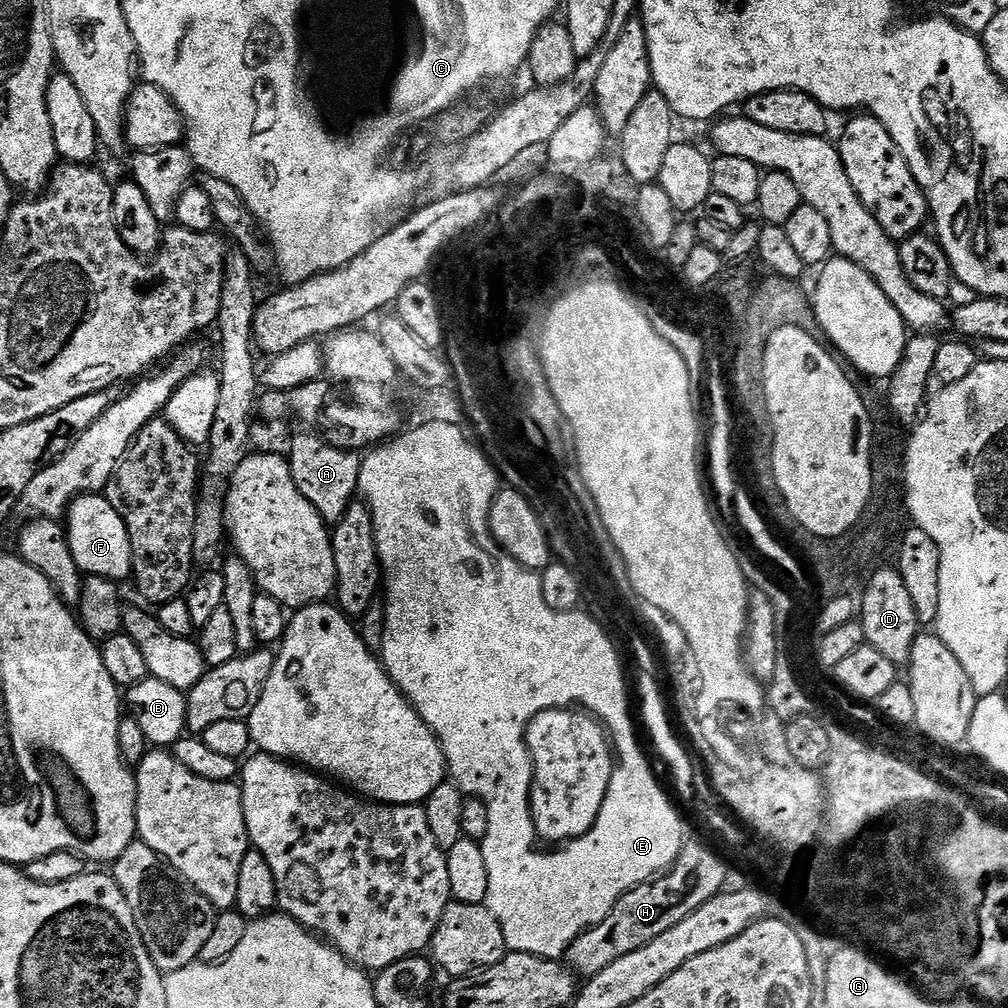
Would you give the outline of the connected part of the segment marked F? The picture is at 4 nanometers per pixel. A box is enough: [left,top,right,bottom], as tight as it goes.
[66,495,132,582]

